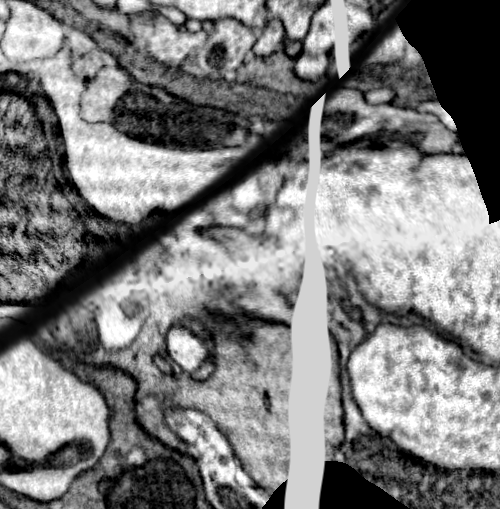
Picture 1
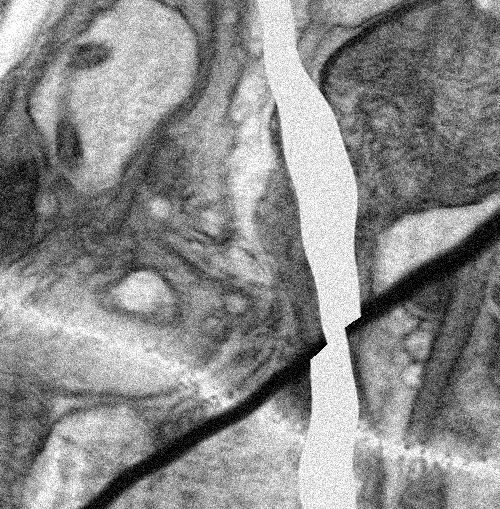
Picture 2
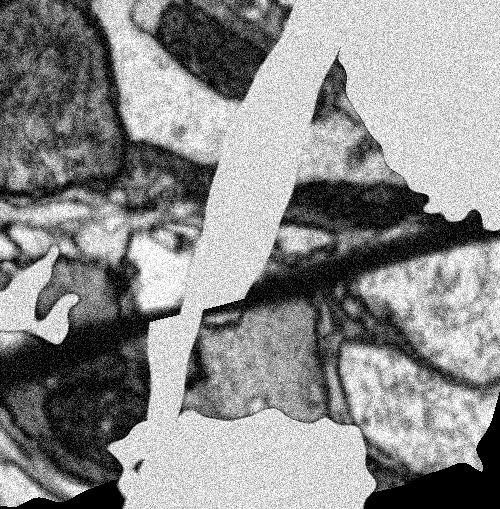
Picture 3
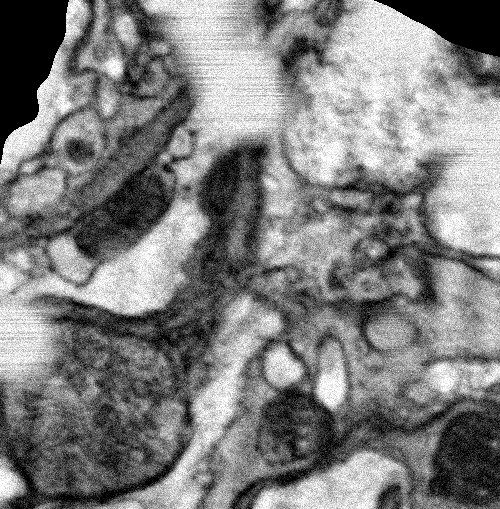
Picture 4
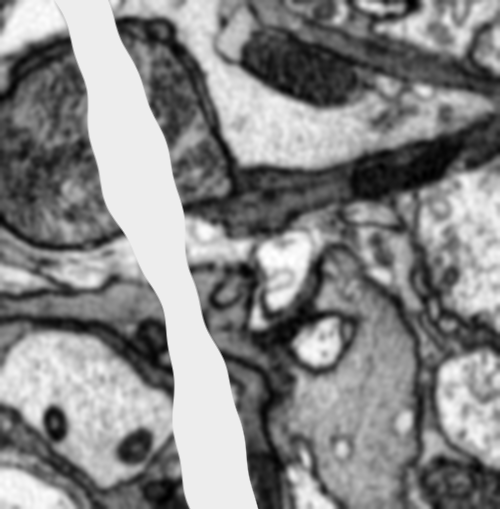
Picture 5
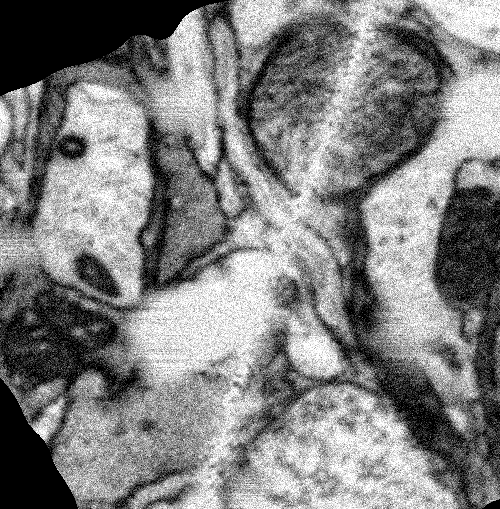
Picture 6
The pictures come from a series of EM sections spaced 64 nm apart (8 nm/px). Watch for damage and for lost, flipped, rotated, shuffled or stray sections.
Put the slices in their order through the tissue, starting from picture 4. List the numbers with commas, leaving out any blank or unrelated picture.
4, 1, 2, 5, 3, 6

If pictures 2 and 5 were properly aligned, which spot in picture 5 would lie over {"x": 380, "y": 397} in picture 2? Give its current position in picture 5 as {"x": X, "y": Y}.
{"x": 448, "y": 120}

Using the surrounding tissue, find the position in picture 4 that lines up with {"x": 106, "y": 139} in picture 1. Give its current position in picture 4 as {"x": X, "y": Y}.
{"x": 111, "y": 272}

